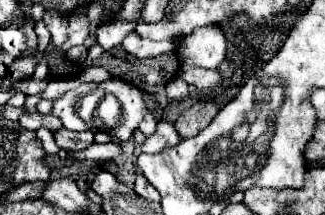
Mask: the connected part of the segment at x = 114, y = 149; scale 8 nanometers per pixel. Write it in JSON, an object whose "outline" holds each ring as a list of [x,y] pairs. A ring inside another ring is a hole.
{"outline":[[[108,142],[106,144],[98,144],[94,143],[87,149],[80,152],[69,152],[69,154],[73,155],[76,159],[80,161],[85,160],[103,160],[103,161],[111,161],[116,156],[122,154],[122,146],[121,144],[116,144]]]}

